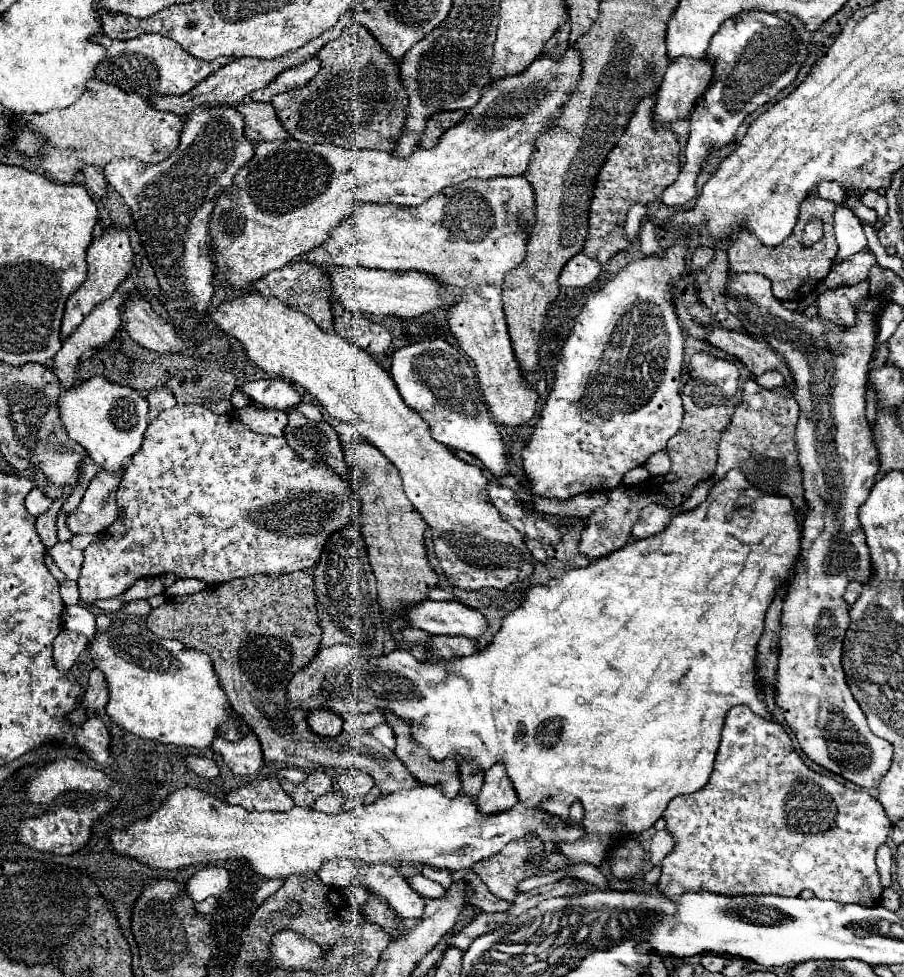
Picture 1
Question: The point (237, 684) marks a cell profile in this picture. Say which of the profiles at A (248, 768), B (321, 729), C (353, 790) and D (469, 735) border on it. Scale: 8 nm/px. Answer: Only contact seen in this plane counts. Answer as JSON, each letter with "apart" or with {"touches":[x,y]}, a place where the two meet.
{"A":{"touches":[258,742]},"B":{"touches":[316,733]},"C":{"touches":[358,769]},"D":{"touches":[290,679]}}

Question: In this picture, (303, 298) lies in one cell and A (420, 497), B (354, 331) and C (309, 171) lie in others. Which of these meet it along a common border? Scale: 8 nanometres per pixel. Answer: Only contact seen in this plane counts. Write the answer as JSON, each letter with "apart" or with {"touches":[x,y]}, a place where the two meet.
{"A":{"touches":[290,307]},"B":{"touches":[332,316]},"C":{"touches":[275,269]}}

